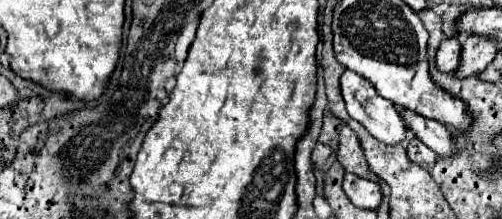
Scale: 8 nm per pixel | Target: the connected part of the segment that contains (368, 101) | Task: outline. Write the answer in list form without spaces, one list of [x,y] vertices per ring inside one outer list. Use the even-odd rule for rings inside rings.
[[[345,69],[345,73],[341,75],[341,93],[343,93],[343,99],[345,99],[345,107],[347,107],[347,113],[359,121],[375,139],[383,141],[383,143],[401,143],[407,135],[407,129],[403,125],[403,119],[401,115],[397,113],[395,105],[387,99],[383,99],[375,87],[361,75],[355,75],[355,71],[349,71]]]

